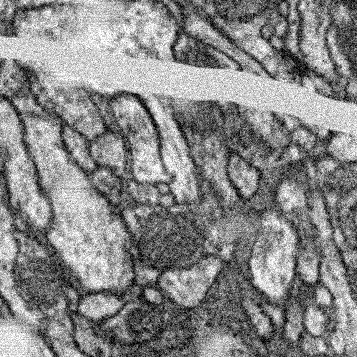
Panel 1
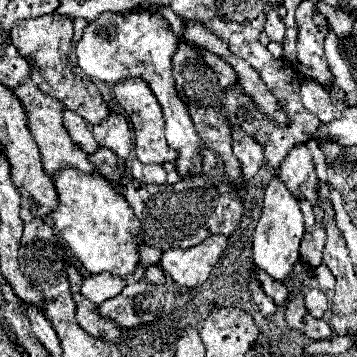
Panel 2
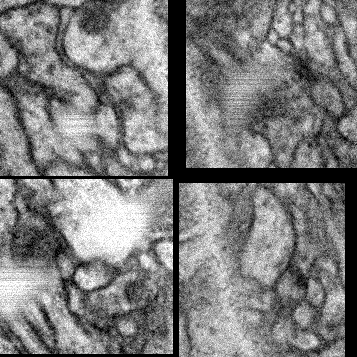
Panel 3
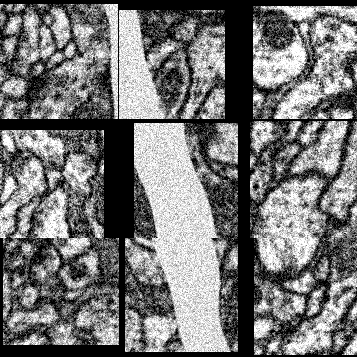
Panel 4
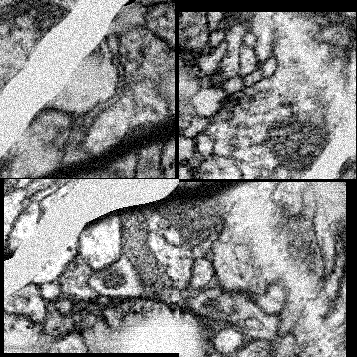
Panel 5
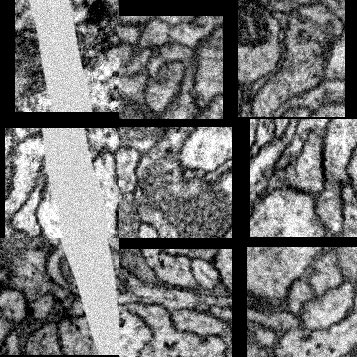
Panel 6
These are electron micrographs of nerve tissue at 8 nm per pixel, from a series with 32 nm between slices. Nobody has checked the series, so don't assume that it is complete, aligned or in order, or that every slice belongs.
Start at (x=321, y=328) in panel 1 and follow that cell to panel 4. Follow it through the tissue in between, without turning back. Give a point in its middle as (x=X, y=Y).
(x=28, y=296)

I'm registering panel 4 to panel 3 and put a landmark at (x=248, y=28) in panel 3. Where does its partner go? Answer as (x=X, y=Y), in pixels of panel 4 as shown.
(x=95, y=40)

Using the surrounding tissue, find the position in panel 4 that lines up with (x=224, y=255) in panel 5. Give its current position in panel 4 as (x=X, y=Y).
(x=263, y=242)

